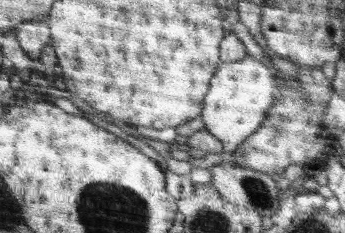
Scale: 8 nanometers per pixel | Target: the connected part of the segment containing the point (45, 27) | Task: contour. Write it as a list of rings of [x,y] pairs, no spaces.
[[[48,20],[23,23],[17,27],[16,34],[23,49],[35,60],[40,60],[44,49],[53,42],[51,25]]]

